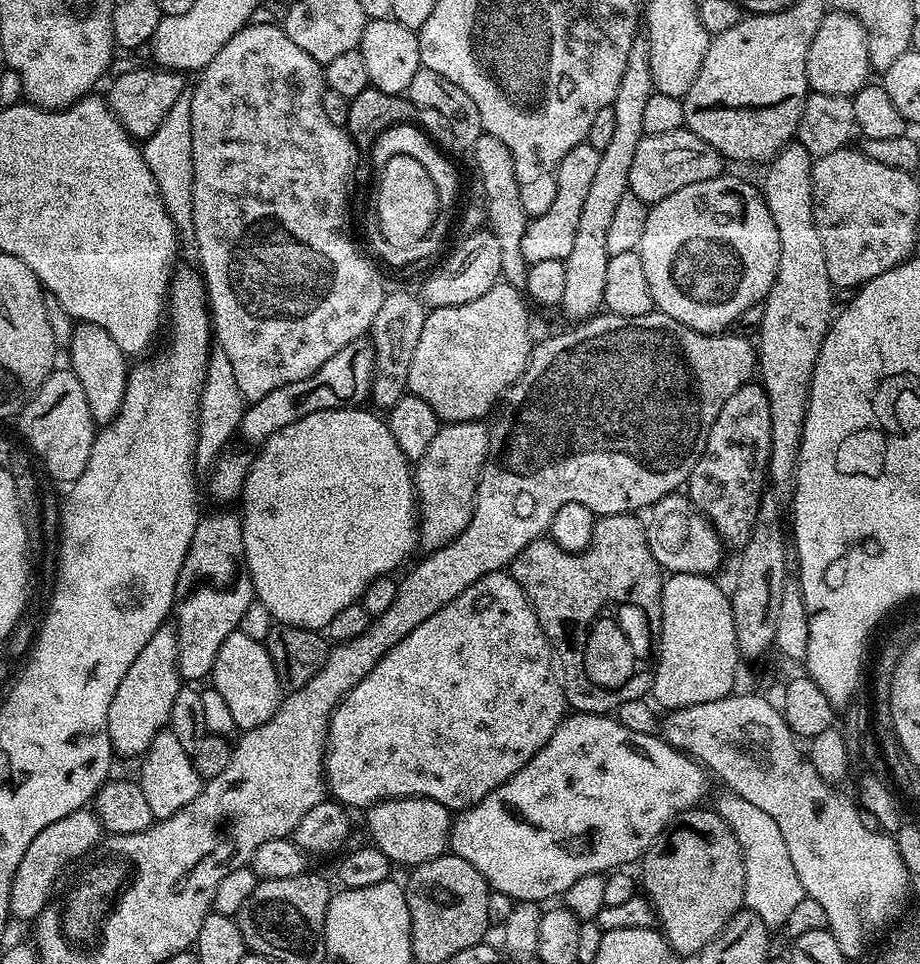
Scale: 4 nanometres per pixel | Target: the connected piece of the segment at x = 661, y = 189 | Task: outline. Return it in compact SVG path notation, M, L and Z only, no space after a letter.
M682 127L667 134L644 136L634 150L634 162L630 165L628 190L646 205L657 204L662 198L670 198L674 190L682 186L694 186L694 182L706 182L725 171L726 161L714 146L702 142L698 134Z

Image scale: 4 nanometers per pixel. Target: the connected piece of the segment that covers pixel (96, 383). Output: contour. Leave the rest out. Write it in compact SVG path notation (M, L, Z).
M77 323L66 353L72 359L71 372L78 378L78 382L82 382L92 421L98 426L108 425L118 414L126 394L130 364L124 351L118 346L118 342L114 342L114 338L110 338L110 334L106 334L106 330L102 330L102 326Z

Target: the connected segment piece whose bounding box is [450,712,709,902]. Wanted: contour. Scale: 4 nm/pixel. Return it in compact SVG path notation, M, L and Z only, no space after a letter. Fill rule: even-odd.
M595 712L568 714L554 730L550 742L546 742L546 746L542 746L542 750L538 750L538 754L534 754L534 758L530 758L530 762L526 762L526 766L522 766L518 774L502 782L502 786L490 790L490 794L486 794L482 802L478 802L473 808L461 811L453 819L450 848L454 855L470 862L470 866L474 866L478 874L482 874L482 878L487 882L491 891L506 894L513 902L523 900L543 902L542 900L548 900L551 896L560 898L563 897L567 888L574 886L574 882L578 882L578 878L586 878L586 874L595 872L607 874L613 870L623 869L625 866L635 865L647 852L649 846L656 841L660 831L675 816L682 814L687 808L697 807L703 801L700 799L704 796L704 787L708 784L707 779L709 780L709 777L701 765L697 764L691 756L680 752L677 748L670 747L659 735L634 734L634 730L626 730L626 726L622 726L608 714Z

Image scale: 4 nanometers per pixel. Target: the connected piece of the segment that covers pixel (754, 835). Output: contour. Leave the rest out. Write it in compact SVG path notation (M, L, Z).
M724 794L718 811L742 850L746 870L744 908L758 914L769 930L783 929L790 910L794 910L805 895L802 882L798 882L798 874L794 874L794 862L790 862L778 822L774 822L774 818L770 818L770 814L764 813L759 806L754 806L754 802L746 802L746 798L735 794Z

